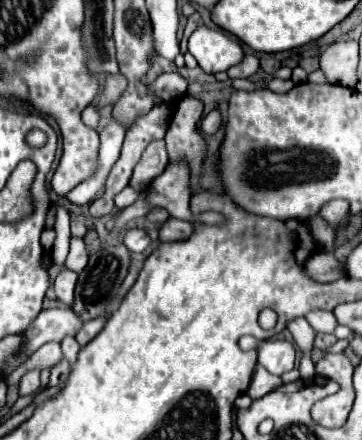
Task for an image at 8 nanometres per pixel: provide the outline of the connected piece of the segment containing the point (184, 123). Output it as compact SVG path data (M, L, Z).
M182 97L176 103L176 111L168 125L166 133L166 147L170 161L178 157L188 157L188 165L192 171L190 185L196 185L200 175L200 163L204 157L204 139L198 133L198 121L202 117L202 101Z

